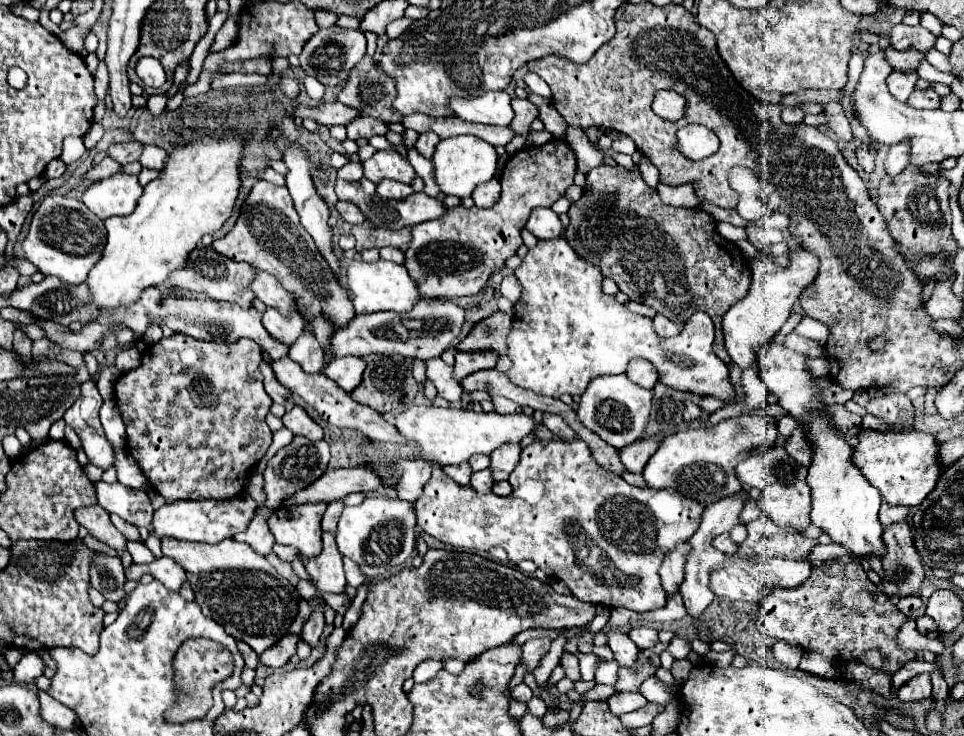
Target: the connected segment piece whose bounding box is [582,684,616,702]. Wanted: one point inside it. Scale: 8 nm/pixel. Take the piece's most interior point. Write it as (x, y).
(600, 692)

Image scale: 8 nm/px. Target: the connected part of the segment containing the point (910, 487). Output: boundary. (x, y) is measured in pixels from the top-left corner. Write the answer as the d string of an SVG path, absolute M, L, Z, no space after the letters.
M864 430L860 434L860 442L854 448L854 464L862 470L862 474L876 486L882 498L892 504L904 506L918 506L936 486L938 478L942 476L942 462L938 458L940 446L926 432L878 432L878 430Z

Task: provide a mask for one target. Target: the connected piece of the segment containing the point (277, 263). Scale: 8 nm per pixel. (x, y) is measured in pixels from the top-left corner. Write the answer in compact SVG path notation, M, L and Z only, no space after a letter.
M258 180L246 198L234 228L224 238L214 240L212 248L234 262L248 262L260 270L274 274L280 284L290 290L294 298L298 298L298 306L306 310L304 316L310 324L318 316L324 316L336 330L340 330L350 322L350 318L354 318L354 308L348 290L330 270L312 236L300 226L286 186L276 186L272 182Z

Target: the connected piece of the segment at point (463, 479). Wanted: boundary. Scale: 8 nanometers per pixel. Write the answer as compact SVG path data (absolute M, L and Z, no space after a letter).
M468 462L464 464L458 464L458 466L442 466L442 470L458 484L470 484L470 476L472 476L472 468Z

